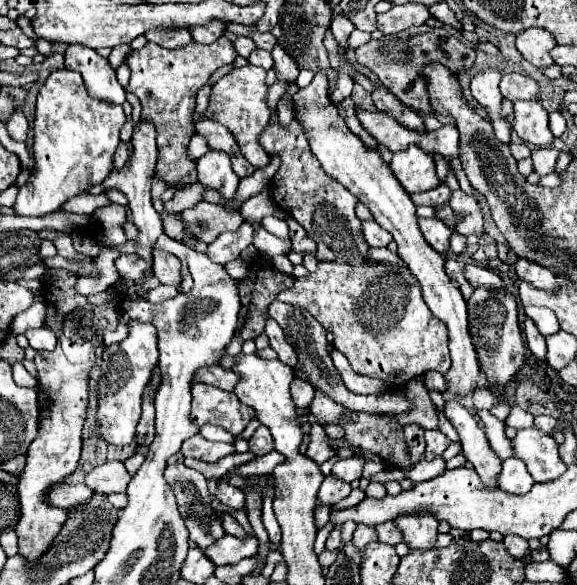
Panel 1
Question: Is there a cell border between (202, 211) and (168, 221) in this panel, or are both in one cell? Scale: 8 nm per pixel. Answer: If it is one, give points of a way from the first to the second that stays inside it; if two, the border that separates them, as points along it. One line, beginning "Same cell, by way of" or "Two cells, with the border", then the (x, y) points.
Two cells, with the border (179, 215), (182, 219), (182, 223), (186, 227), (186, 231), (190, 233), (192, 237), (195, 237), (198, 241)

